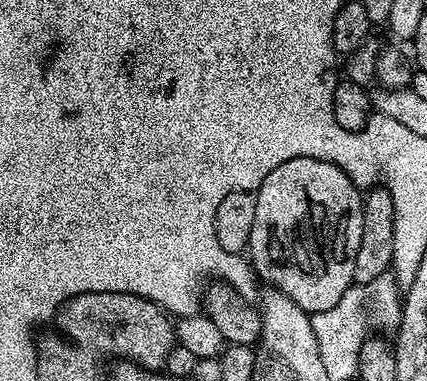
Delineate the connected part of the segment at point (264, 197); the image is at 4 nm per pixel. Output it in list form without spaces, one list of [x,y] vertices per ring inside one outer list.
[[[291,158],[291,162],[275,166],[275,170],[263,178],[255,195],[255,222],[251,226],[247,249],[252,271],[256,275],[258,272],[269,286],[282,292],[304,312],[312,314],[331,310],[331,306],[335,306],[353,284],[355,250],[359,250],[359,238],[363,234],[362,189],[331,162],[319,158]]]

